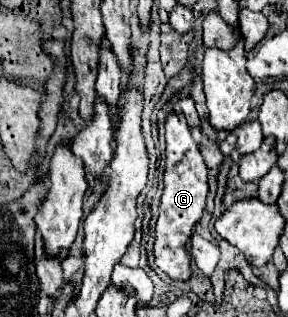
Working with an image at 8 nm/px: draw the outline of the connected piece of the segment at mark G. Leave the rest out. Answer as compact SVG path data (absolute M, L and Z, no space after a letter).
M185 96L181 100L177 100L173 104L173 110L181 112L187 118L187 122L183 120L183 116L179 116L175 112L169 114L167 122L165 122L167 164L165 164L165 174L163 174L163 196L161 196L161 204L159 204L159 218L157 218L157 224L155 224L153 256L155 256L155 264L169 278L189 280L191 268L189 268L189 252L185 250L185 244L191 238L193 226L201 220L209 186L207 186L207 168L205 168L203 156L201 156L201 152L199 152L199 148L193 142L191 132L189 132L189 126L201 124L193 98Z

